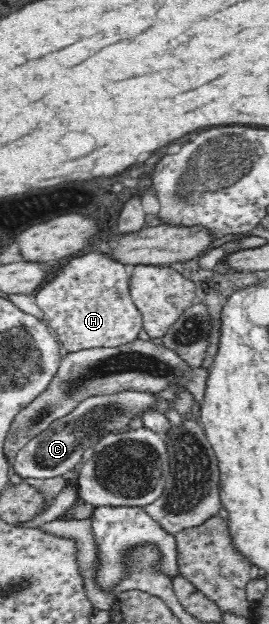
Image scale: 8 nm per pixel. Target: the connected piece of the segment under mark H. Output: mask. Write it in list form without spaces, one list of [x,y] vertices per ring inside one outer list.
[[[92,249],[72,258],[64,268],[56,272],[56,276],[37,290],[35,300],[44,314],[42,320],[56,332],[57,342],[68,353],[89,348],[116,348],[126,342],[138,339],[138,332],[143,329],[142,316],[132,300],[126,266],[109,253]]]

